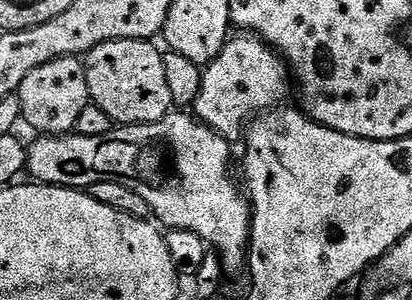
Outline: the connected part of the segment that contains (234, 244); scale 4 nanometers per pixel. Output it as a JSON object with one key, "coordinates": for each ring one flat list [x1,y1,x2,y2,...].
{"coordinates":[[172,112,153,124,116,125,109,132,105,132,105,136,81,136,72,132,44,134,34,140,35,143,27,146,26,173,32,174,35,177,32,179,36,183,86,191,94,182,101,180,124,182,126,186,133,188,133,192,137,192,137,196,145,199,152,215,164,227,172,230,185,228,189,232,197,232,197,236,204,238,208,247,219,255,224,271,239,270,242,266,244,269,249,258,253,207,240,183,238,186,231,179,232,143,222,138,216,130,204,126,190,113]]}

